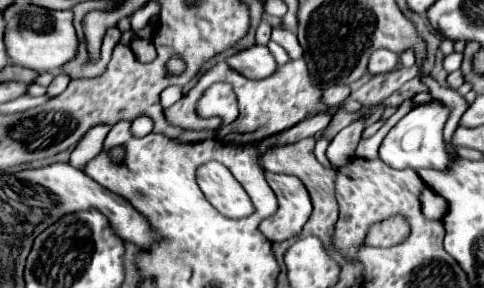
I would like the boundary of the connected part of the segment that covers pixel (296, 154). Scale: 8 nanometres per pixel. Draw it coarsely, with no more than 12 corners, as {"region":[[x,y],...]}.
{"region":[[315,139],[275,147],[265,171],[295,175],[313,213],[305,235],[331,247],[337,221],[335,171],[315,155]]}

